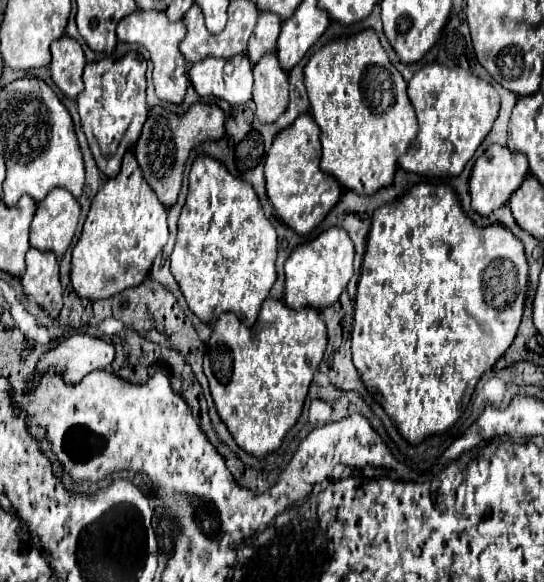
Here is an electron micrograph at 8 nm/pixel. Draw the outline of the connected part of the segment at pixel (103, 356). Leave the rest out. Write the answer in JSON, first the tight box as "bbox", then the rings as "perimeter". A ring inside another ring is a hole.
{"bbox":[36,334,114,384],"perimeter":[[[72,334],[36,362],[36,376],[54,370],[66,384],[78,384],[94,370],[106,368],[114,360],[114,346],[92,334]]]}

